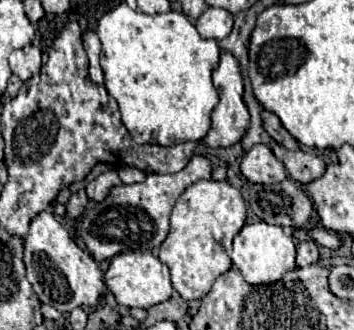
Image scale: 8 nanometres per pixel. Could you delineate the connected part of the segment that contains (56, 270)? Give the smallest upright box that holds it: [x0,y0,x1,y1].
[25,212,107,314]

